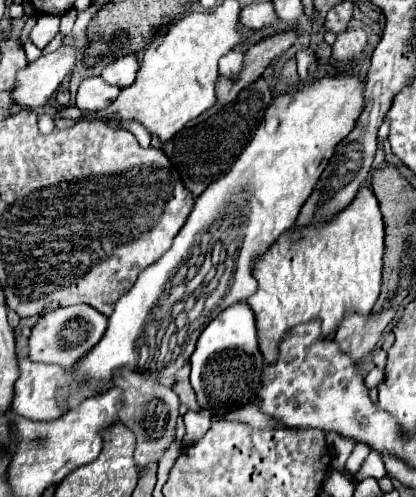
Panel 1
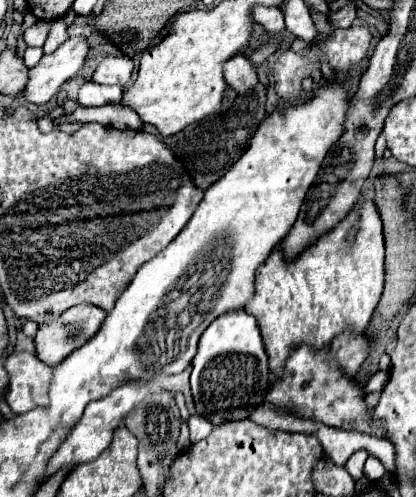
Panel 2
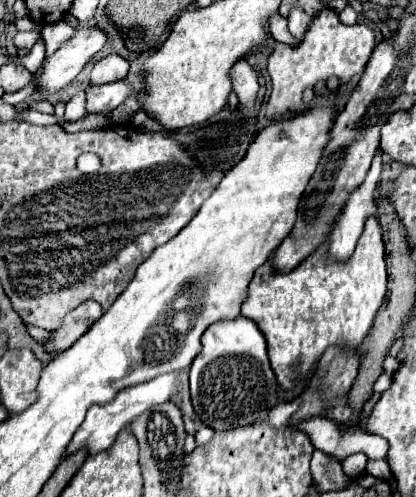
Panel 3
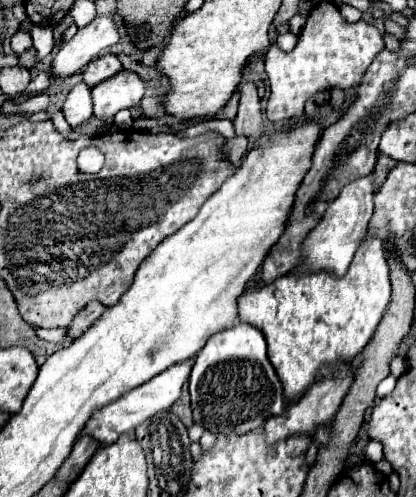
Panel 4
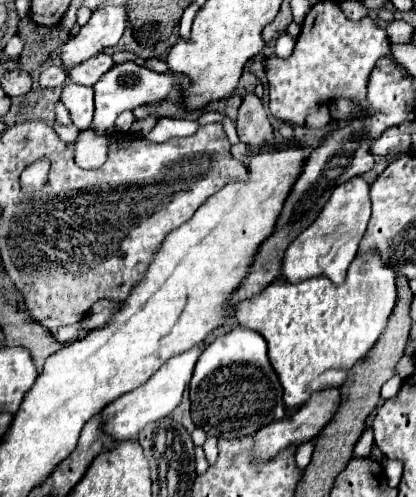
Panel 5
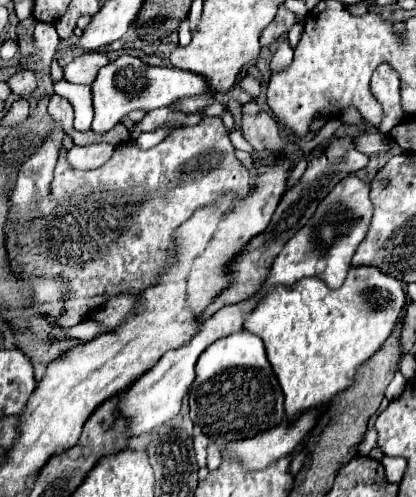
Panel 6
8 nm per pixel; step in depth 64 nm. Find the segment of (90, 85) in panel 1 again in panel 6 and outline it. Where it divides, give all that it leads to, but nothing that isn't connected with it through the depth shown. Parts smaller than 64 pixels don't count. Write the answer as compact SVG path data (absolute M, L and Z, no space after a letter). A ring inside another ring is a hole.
M120 56L118 60L110 62L104 70L100 70L100 76L92 84L92 94L94 94L94 120L90 130L94 130L96 134L106 134L132 110L150 112L156 108L172 106L182 98L202 94L212 96L212 92L206 88L206 80L200 78L198 74L180 68L154 68L134 56Z

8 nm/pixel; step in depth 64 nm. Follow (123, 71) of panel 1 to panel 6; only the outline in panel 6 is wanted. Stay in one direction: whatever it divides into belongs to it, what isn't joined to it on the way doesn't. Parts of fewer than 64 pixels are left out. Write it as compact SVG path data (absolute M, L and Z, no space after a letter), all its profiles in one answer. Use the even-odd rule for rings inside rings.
M90 52L84 56L76 56L64 68L64 78L74 84L92 84L98 76L98 70L104 68L110 60L104 52Z

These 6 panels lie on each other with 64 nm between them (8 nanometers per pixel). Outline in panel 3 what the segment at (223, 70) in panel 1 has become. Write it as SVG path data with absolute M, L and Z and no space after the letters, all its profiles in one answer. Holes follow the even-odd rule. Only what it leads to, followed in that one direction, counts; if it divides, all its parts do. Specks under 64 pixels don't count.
M242 58L230 68L230 80L232 80L232 90L238 94L242 112L252 114L256 92L258 92L258 74L256 74L256 70Z

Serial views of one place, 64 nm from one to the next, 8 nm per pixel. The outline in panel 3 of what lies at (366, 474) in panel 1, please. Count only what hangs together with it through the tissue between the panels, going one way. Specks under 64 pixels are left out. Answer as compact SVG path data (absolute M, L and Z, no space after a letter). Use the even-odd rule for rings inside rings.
M368 460L366 472L370 472L370 476L382 478L382 480L390 480L392 478L392 472L390 472L390 466L388 466L386 460Z

